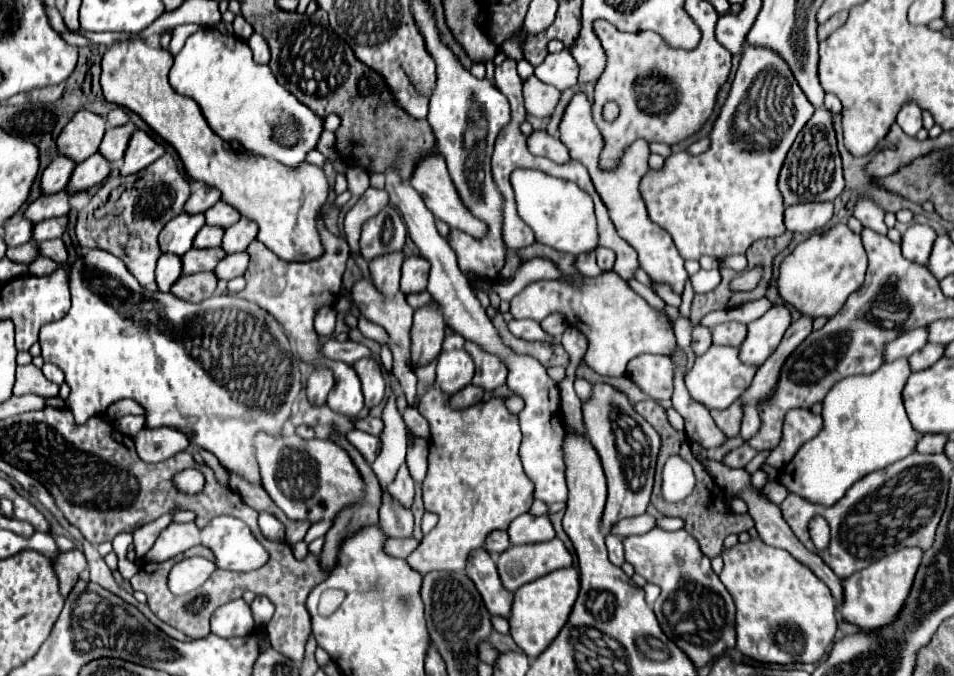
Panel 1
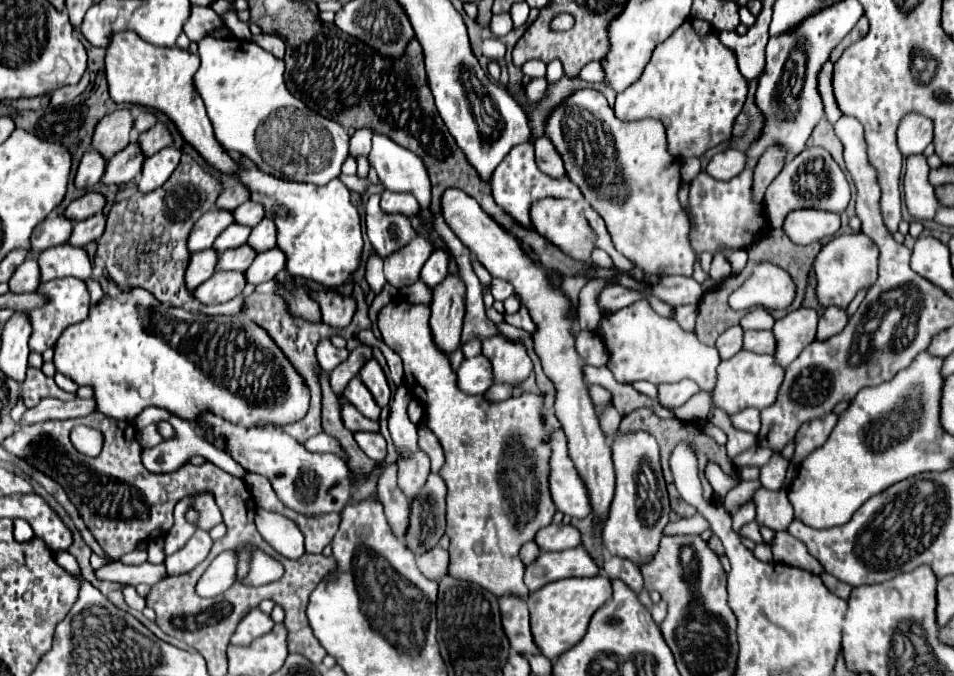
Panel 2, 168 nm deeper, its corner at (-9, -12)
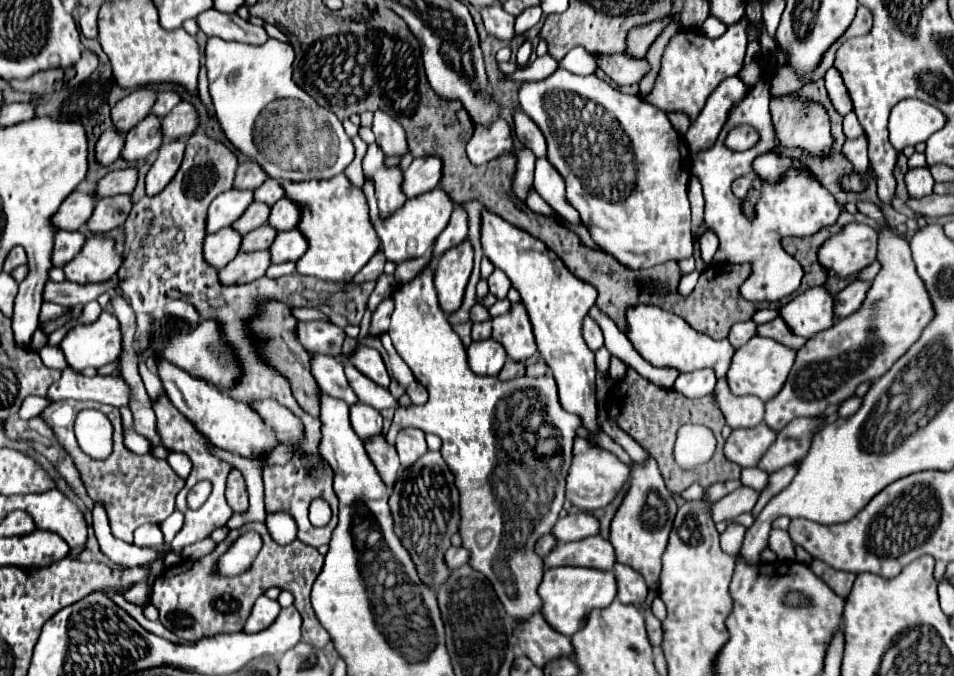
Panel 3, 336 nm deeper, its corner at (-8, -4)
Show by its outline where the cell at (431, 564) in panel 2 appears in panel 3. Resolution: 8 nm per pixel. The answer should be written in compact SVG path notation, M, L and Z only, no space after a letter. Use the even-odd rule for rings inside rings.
M451 546L451 548L445 552L445 564L447 564L449 570L463 566L467 560L469 560L469 552L467 552L465 548L453 548L453 546Z

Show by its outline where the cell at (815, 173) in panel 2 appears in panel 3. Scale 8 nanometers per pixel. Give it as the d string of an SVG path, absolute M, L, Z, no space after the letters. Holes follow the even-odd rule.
M767 152L767 154L759 154L751 166L765 182L781 182L785 174L793 168L793 160L779 156L775 152Z

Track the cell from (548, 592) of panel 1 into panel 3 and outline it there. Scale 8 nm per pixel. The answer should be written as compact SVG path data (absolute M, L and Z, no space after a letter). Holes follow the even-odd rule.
M575 566L549 568L545 570L543 582L539 584L539 596L543 602L541 614L547 620L547 624L563 636L573 636L581 628L581 622L587 618L587 614L593 608L609 606L615 594L617 594L617 584L613 572L603 572L593 568L575 568Z

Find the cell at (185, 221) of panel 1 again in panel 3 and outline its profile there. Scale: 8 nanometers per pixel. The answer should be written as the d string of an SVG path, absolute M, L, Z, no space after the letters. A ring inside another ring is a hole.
M227 190L225 194L219 194L209 210L207 210L207 222L205 222L205 232L213 234L221 228L231 226L253 202L253 192L249 190Z

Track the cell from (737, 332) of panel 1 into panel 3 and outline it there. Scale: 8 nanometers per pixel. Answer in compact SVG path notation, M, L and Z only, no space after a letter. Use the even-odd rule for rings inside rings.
M775 318L775 320L767 322L767 324L757 326L757 334L759 334L759 336L767 336L767 338L775 338L777 342L789 346L791 350L801 348L801 344L805 342L805 340L801 340L799 336L793 336L791 330L787 328L787 324L785 324L781 318Z

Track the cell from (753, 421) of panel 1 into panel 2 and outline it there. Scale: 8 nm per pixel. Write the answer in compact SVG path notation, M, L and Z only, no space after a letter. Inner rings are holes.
M746 408L746 410L730 416L730 422L738 430L744 430L744 432L750 432L750 434L758 434L758 430L760 430L760 410Z

